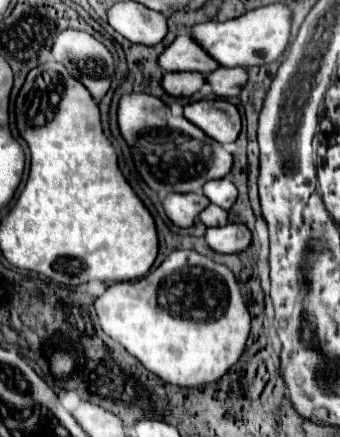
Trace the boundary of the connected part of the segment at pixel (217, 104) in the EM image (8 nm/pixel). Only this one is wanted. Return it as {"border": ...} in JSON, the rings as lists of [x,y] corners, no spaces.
{"border":[[[224,98],[198,100],[184,106],[184,116],[196,124],[206,136],[220,144],[230,144],[240,132],[240,114],[234,104]]]}

